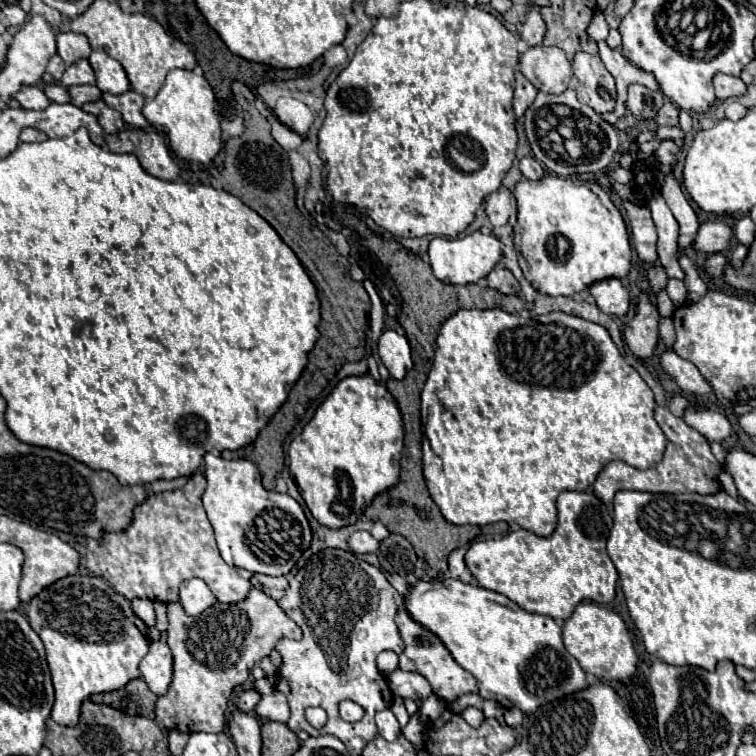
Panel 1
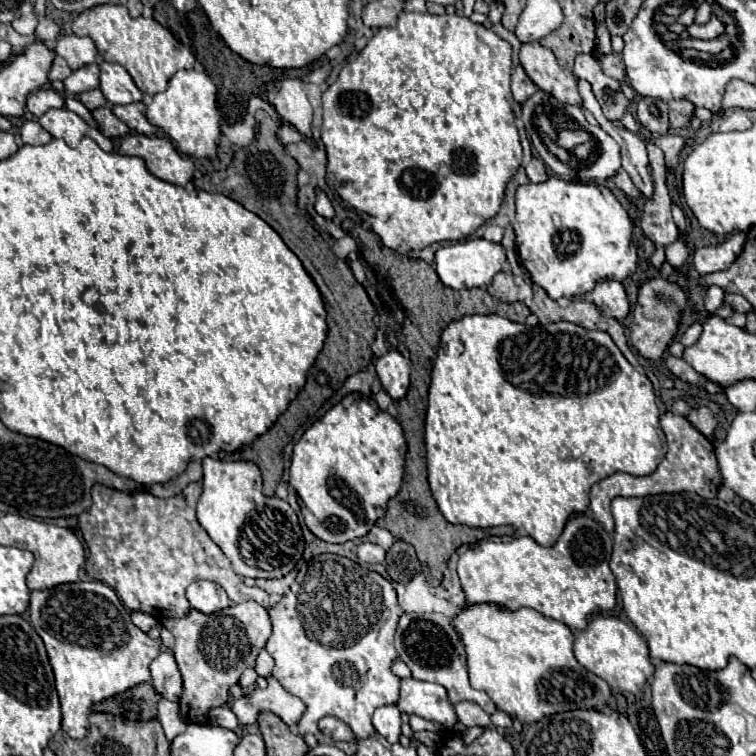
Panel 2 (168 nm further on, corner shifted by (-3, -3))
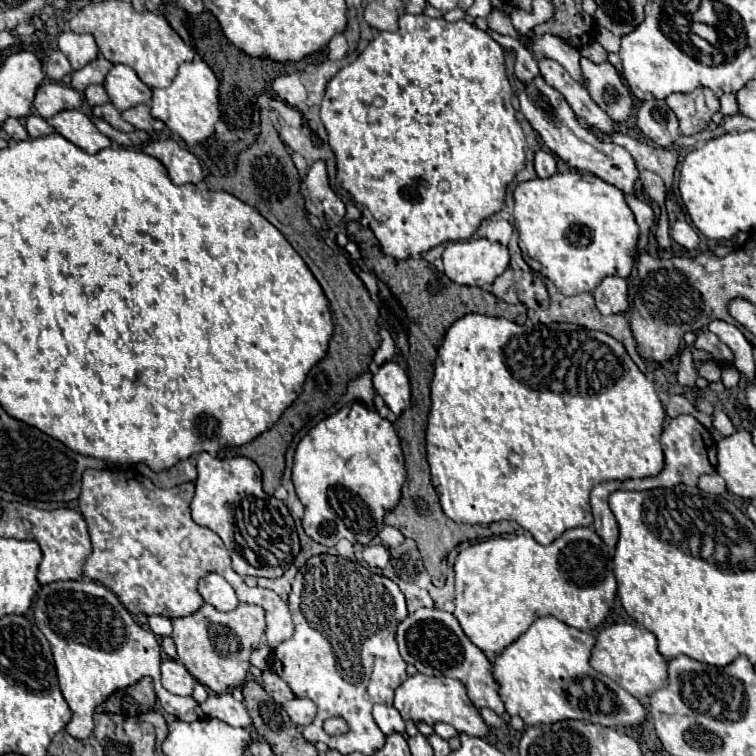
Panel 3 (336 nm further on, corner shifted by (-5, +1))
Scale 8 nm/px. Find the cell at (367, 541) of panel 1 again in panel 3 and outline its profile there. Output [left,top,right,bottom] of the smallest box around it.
[363,546,389,568]

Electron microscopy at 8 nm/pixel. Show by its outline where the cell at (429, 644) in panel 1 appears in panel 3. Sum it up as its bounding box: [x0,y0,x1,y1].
[397,608,505,714]

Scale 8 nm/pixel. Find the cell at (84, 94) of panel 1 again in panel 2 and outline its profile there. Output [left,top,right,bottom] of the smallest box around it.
[79,88,107,110]

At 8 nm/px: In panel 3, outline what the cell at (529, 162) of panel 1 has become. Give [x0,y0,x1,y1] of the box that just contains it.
[535,150,557,178]

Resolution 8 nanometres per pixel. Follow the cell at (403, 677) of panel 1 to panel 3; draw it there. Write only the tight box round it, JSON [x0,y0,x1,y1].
[393,674,491,738]

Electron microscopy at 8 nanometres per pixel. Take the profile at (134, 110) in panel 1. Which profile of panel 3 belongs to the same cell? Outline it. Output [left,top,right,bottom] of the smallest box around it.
[121,104,165,132]

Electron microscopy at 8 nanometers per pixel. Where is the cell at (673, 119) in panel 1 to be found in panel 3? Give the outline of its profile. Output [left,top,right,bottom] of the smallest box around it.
[665,88,719,136]

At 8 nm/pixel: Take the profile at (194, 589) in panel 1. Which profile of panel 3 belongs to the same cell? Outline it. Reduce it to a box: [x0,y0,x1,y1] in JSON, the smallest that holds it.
[199,574,239,612]

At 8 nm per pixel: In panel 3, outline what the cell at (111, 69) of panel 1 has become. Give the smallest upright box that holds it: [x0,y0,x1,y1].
[105,64,151,110]

